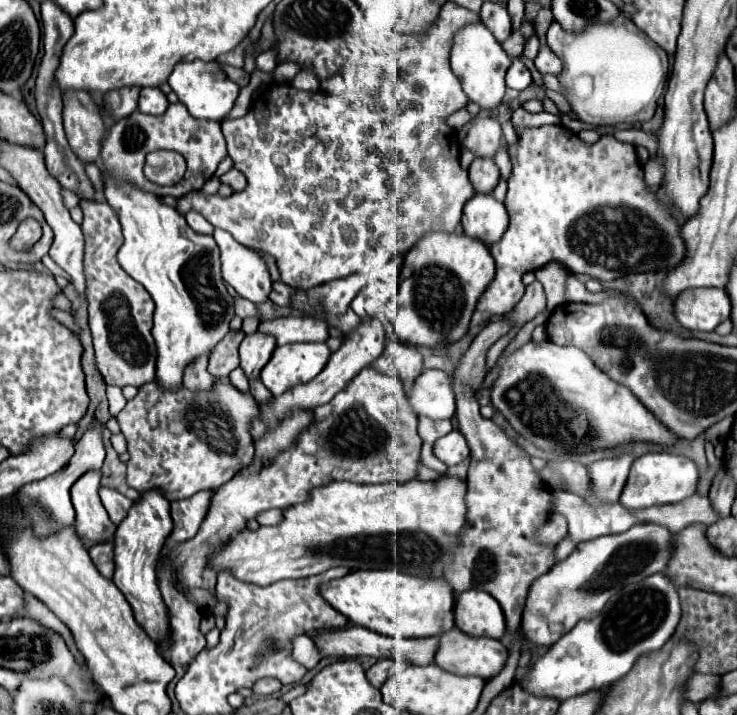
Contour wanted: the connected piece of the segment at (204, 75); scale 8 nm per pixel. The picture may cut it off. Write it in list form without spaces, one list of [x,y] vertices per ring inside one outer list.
[[[197,59],[191,63],[179,63],[169,77],[169,85],[177,93],[179,101],[187,107],[187,111],[195,119],[223,121],[231,113],[231,109],[239,97],[239,87],[221,71],[217,61],[203,63]]]

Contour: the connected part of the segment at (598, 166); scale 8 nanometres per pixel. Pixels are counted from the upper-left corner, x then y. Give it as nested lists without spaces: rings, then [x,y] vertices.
[[[543,125],[537,129],[523,129],[517,145],[509,147],[509,157],[513,171],[507,179],[509,191],[505,207],[511,221],[503,237],[489,247],[497,263],[497,275],[479,297],[471,327],[483,325],[491,315],[509,313],[523,297],[523,273],[537,271],[551,261],[563,263],[565,269],[575,275],[583,273],[599,281],[611,281],[629,273],[669,271],[683,259],[685,247],[679,235],[679,223],[655,201],[655,195],[645,189],[643,169],[637,163],[633,145],[621,143],[613,135],[605,135],[597,143],[587,145],[577,133],[563,125]]]

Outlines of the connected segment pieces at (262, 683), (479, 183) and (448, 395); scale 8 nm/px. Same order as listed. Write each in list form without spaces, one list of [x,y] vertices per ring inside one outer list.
[[[259,679],[255,685],[253,685],[253,691],[257,695],[273,695],[273,693],[279,693],[279,689],[283,687],[283,683],[279,683],[279,679]]]
[[[475,157],[469,167],[469,179],[471,179],[471,185],[475,187],[477,193],[491,193],[497,187],[501,173],[499,173],[499,167],[495,165],[493,159]]]
[[[425,369],[407,395],[407,403],[415,415],[429,419],[451,419],[455,415],[455,395],[451,379],[445,371]]]

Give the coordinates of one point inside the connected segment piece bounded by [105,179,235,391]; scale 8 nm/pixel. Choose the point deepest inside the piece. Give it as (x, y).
(180, 268)

